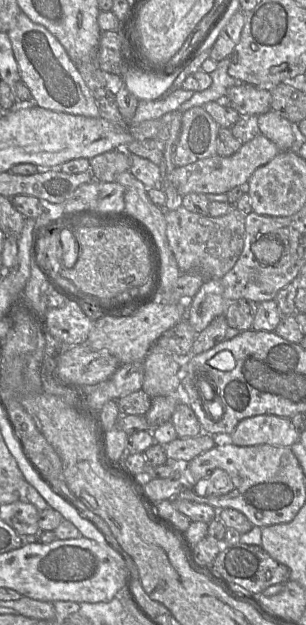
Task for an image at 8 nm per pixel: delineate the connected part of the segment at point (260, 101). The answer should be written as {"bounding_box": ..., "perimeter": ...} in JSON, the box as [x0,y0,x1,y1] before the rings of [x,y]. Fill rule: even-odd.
{"bounding_box":[224,83,271,116],"perimeter":[[[241,83],[227,90],[224,102],[240,116],[258,116],[271,110],[270,88]]]}

